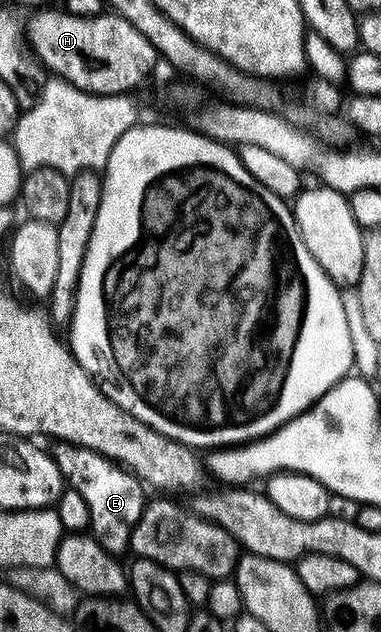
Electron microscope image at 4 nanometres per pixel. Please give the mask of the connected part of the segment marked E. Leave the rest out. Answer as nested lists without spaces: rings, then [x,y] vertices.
[[[57,442],[52,446],[53,461],[65,476],[68,487],[83,494],[83,502],[87,502],[91,510],[89,528],[92,537],[110,554],[126,551],[135,522],[139,522],[147,503],[146,489],[141,481],[129,469],[122,468],[114,460],[108,460],[103,454],[90,448],[80,448],[78,444],[64,442]]]

